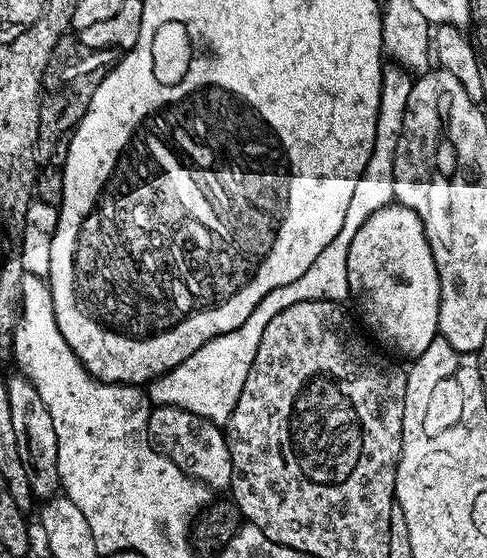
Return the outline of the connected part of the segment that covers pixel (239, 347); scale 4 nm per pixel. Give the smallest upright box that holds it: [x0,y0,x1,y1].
[149,62,412,425]

